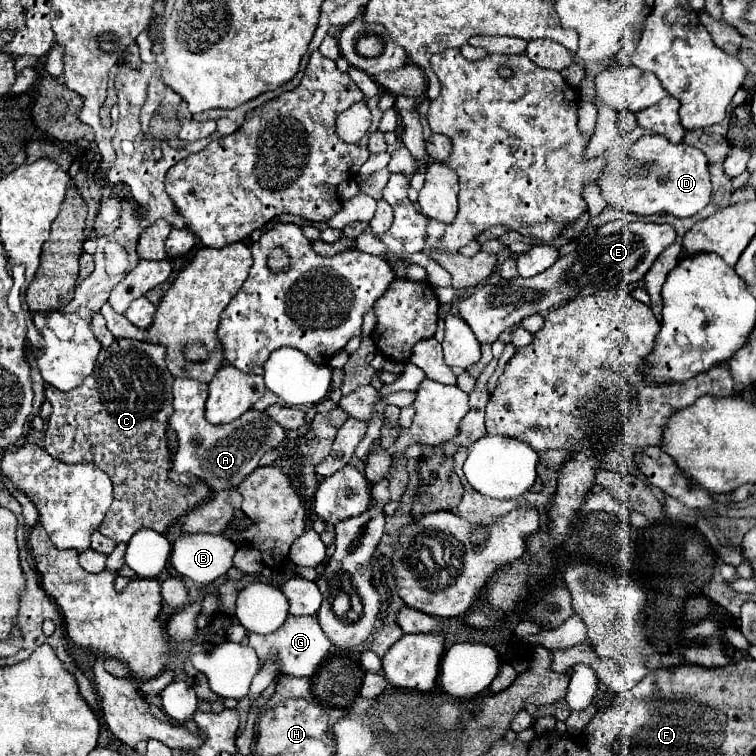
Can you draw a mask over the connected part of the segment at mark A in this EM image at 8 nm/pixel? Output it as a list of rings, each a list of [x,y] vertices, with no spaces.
[[[176,378],[172,386],[174,394],[174,414],[170,416],[170,426],[180,438],[180,448],[174,456],[176,472],[190,472],[196,478],[204,480],[212,490],[236,488],[254,468],[258,468],[260,458],[274,446],[278,446],[286,432],[270,416],[258,410],[248,410],[238,420],[230,424],[210,424],[204,414],[208,384],[192,378]]]

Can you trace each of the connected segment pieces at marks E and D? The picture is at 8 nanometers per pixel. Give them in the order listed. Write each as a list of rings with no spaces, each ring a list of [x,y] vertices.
[[[616,220],[616,222],[608,222],[600,228],[594,228],[590,232],[586,232],[580,240],[574,252],[570,252],[568,256],[558,258],[558,262],[554,266],[550,266],[546,272],[536,274],[534,278],[514,278],[514,280],[500,280],[496,284],[482,284],[478,288],[474,288],[458,306],[458,314],[470,322],[472,332],[476,334],[476,338],[480,342],[496,342],[498,336],[514,326],[520,324],[522,318],[538,314],[538,312],[548,312],[554,306],[560,306],[562,302],[568,302],[574,296],[580,294],[594,294],[602,288],[610,288],[610,286],[626,286],[628,282],[640,282],[646,272],[652,268],[652,264],[656,262],[656,258],[674,242],[676,232],[670,224],[652,224],[652,222],[626,222],[626,220]]]
[[[644,134],[638,138],[622,170],[606,168],[600,178],[602,198],[612,210],[628,210],[634,214],[674,214],[676,218],[688,218],[698,214],[710,200],[710,172],[708,160],[702,150],[688,144],[672,144],[658,134]]]

